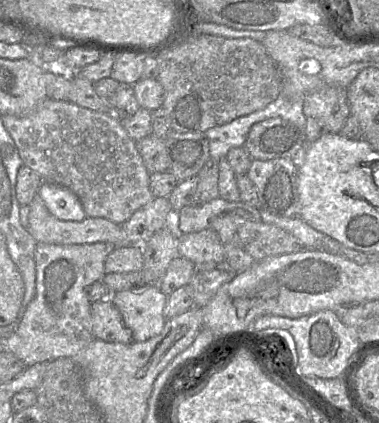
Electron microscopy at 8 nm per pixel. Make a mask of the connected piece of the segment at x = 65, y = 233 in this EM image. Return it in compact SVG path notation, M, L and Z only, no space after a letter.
M37 193L30 203L28 230L37 242L56 245L89 244L109 242L117 246L132 244L122 226L101 217L86 217L81 221L64 221L53 216Z

